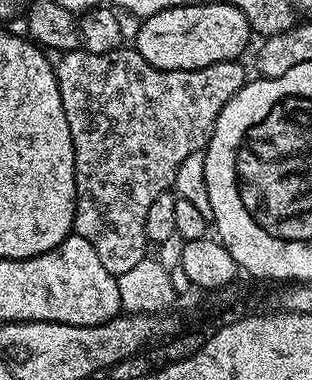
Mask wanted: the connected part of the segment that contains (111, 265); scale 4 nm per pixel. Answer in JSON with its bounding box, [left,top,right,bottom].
[55,47,249,279]

